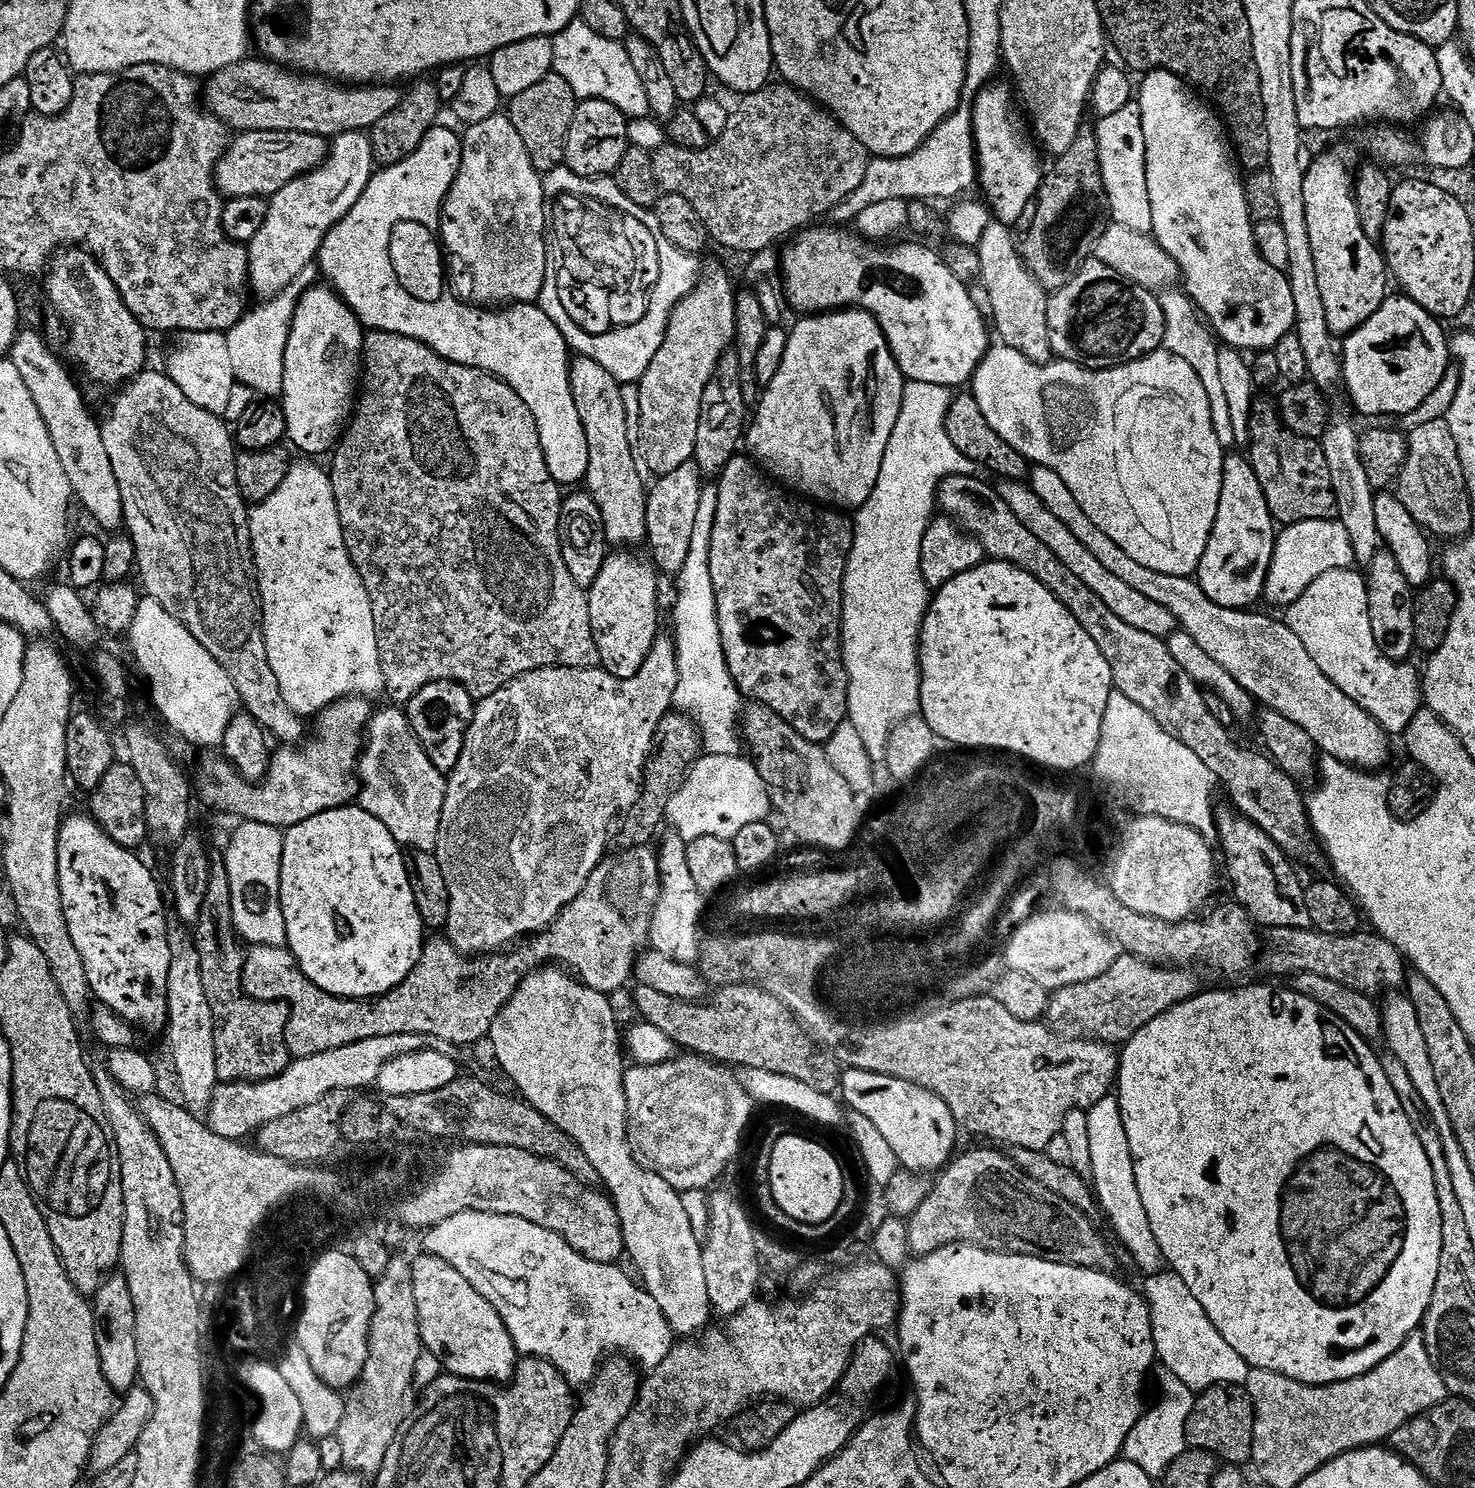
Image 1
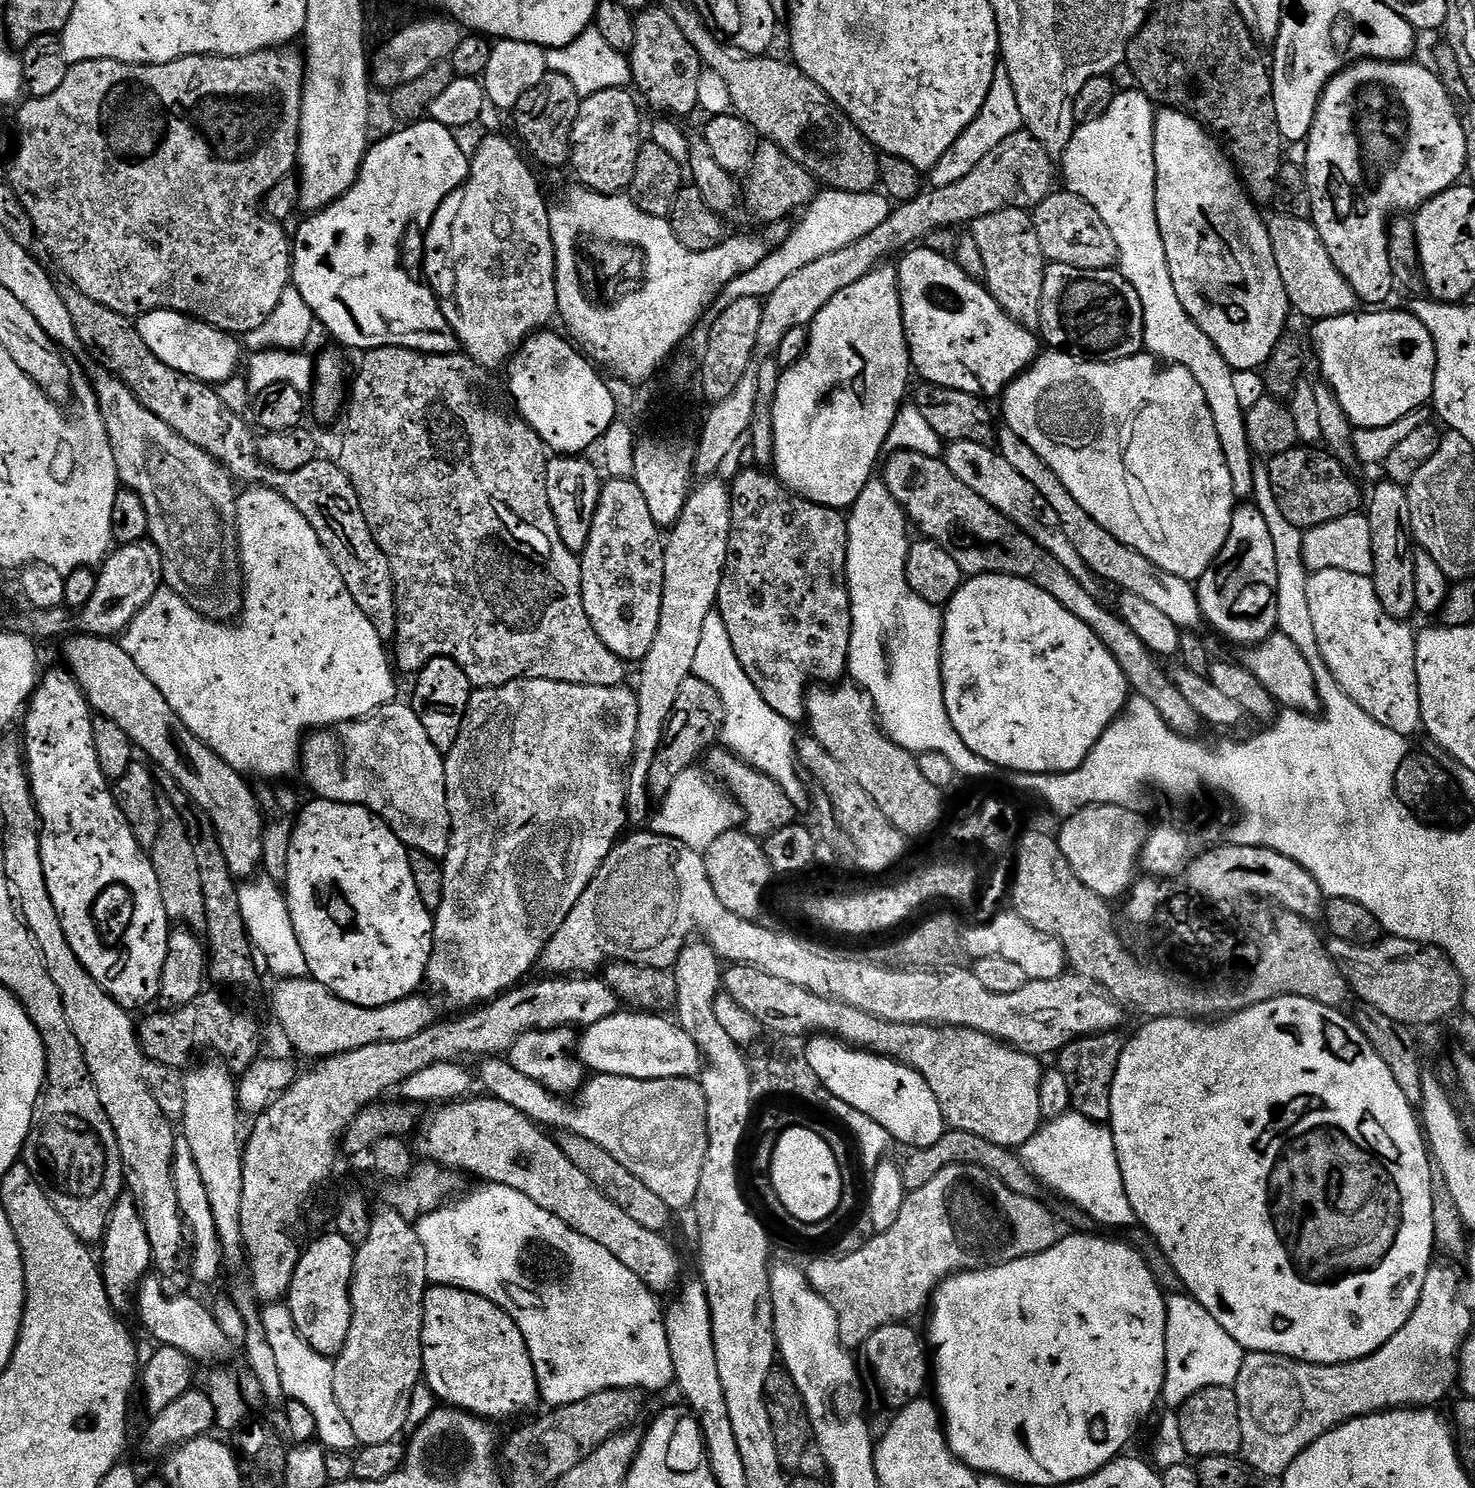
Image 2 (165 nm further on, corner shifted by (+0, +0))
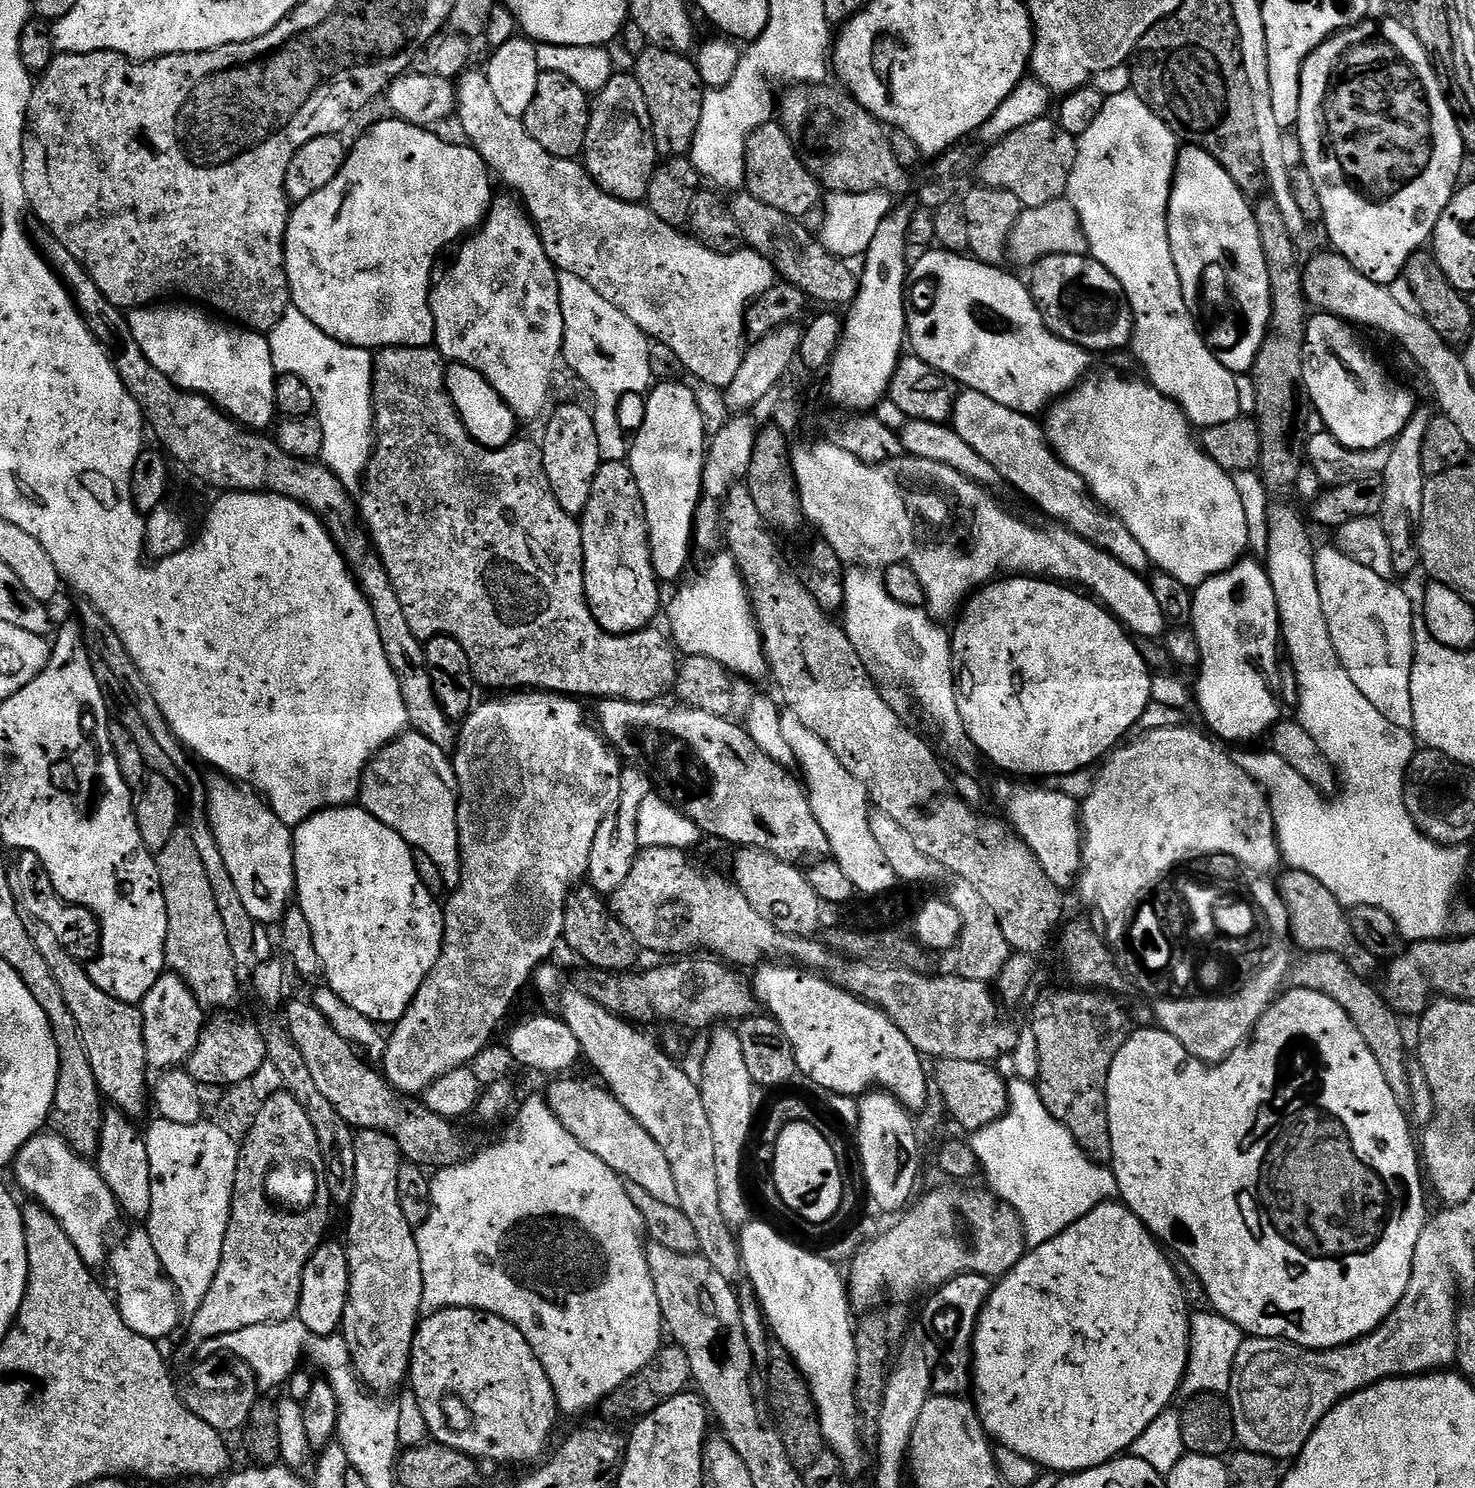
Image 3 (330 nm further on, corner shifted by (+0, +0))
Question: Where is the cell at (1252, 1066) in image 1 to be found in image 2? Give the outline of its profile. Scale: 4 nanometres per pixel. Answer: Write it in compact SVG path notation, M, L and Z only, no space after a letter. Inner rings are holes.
M1283 996L1274 998L1270 1002L1258 1002L1258 1006L1250 1006L1246 1010L1235 1012L1234 1015L1217 1019L1215 1022L1187 1020L1181 1016L1149 1019L1148 1025L1133 1040L1129 1039L1125 1043L1110 1094L1112 1115L1110 1127L1118 1154L1118 1166L1122 1170L1122 1182L1126 1186L1126 1198L1130 1198L1130 1206L1134 1206L1136 1224L1148 1231L1156 1240L1157 1246L1165 1252L1166 1258L1170 1260L1170 1266L1174 1266L1178 1277L1184 1283L1187 1295L1194 1297L1215 1318L1218 1326L1222 1326L1222 1330L1226 1330L1226 1334L1230 1334L1230 1338L1234 1338L1234 1342L1238 1342L1241 1348L1248 1352L1269 1352L1279 1356L1289 1356L1307 1364L1349 1364L1374 1354L1383 1344L1390 1342L1390 1338L1394 1338L1394 1334L1398 1334L1398 1330L1406 1326L1410 1314L1414 1314L1418 1306L1424 1279L1429 1268L1434 1264L1432 1248L1437 1247L1434 1234L1434 1206L1430 1194L1430 1166L1433 1161L1430 1159L1417 1109L1408 1101L1406 1094L1402 1094L1398 1082L1394 1082L1394 1074L1386 1070L1386 1062L1378 1058L1374 1046L1370 1046L1362 1030L1358 1030L1355 1019L1348 1017L1347 1020L1344 1014L1341 1009L1322 1006L1322 1002L1310 1002L1310 998Z

